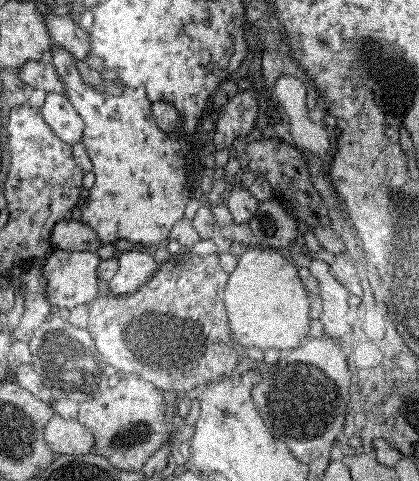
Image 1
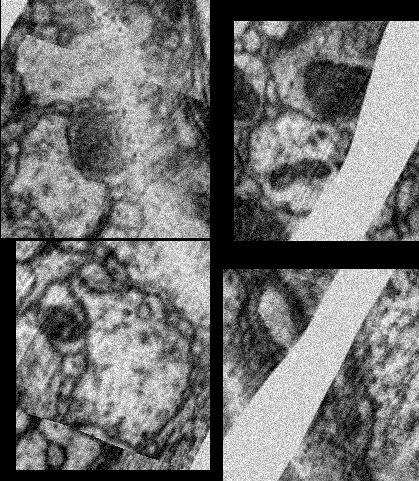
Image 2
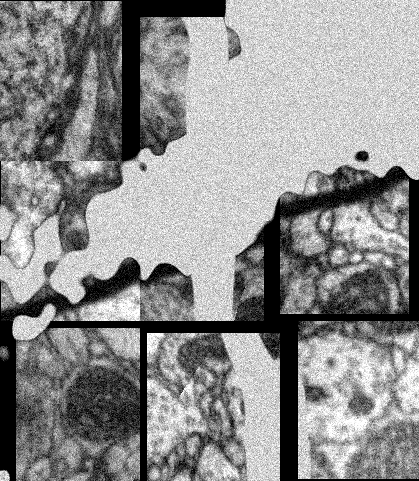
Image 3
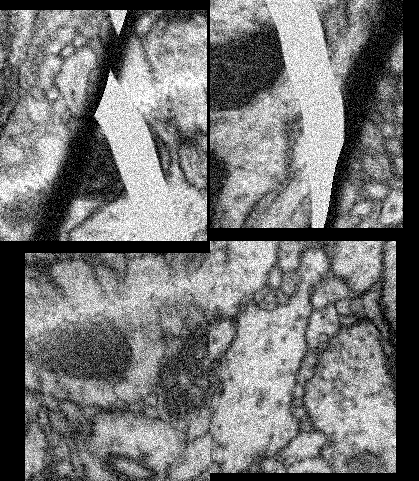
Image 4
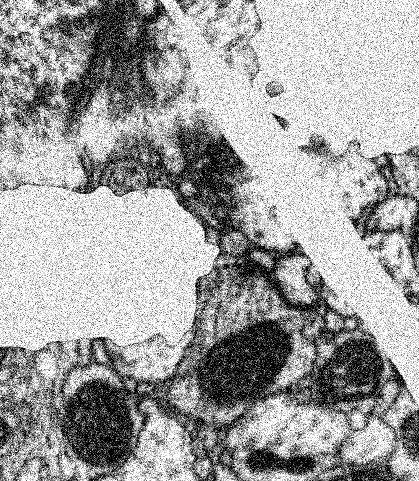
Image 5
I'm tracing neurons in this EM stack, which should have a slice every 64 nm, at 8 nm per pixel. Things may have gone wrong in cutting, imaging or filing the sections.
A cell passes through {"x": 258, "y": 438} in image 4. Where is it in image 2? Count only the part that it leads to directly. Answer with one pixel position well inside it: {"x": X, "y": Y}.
{"x": 140, "y": 378}

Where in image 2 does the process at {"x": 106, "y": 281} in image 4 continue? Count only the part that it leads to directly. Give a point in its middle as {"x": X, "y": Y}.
{"x": 54, "y": 457}

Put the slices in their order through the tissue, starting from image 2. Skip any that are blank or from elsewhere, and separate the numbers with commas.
2, 3, 5, 1, 4

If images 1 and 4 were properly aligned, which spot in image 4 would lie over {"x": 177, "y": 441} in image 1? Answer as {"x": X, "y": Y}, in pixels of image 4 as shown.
{"x": 64, "y": 453}

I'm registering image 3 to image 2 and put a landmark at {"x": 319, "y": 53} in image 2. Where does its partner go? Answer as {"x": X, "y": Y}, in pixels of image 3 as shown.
{"x": 257, "y": 291}

